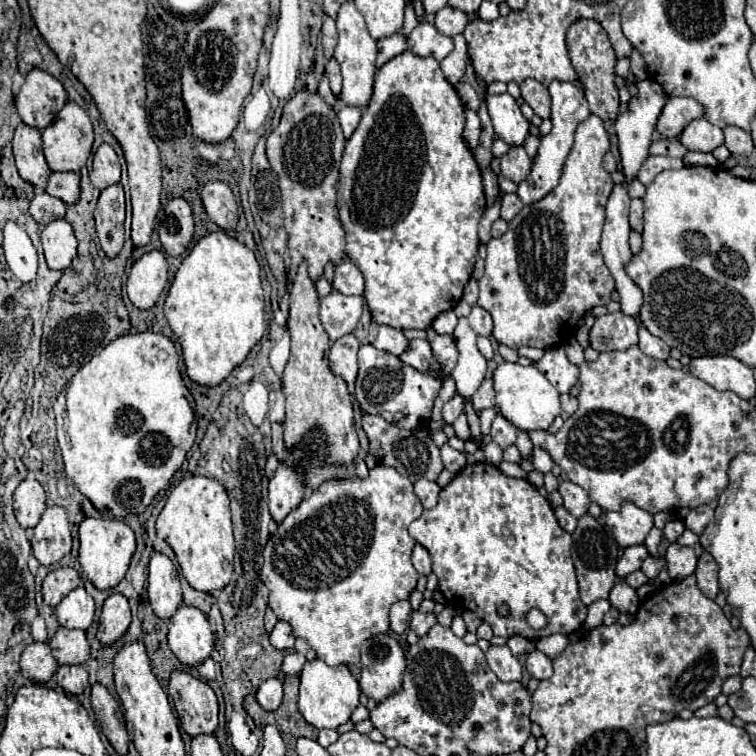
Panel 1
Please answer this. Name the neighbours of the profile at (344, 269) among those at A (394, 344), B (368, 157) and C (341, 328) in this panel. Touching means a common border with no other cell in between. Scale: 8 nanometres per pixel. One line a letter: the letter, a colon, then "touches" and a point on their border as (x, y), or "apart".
A: apart
B: touches (359, 271)
C: touches (346, 293)

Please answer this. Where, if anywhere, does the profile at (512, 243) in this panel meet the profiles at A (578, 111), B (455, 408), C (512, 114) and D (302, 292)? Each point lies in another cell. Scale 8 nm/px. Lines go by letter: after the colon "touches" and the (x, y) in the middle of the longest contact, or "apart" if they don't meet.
A: touches (562, 165)
B: apart
C: apart
D: apart

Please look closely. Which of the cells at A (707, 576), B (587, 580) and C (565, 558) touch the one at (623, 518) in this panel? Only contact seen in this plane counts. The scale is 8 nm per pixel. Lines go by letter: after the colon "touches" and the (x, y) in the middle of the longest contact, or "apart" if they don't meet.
A: apart
B: touches (612, 534)
C: apart

